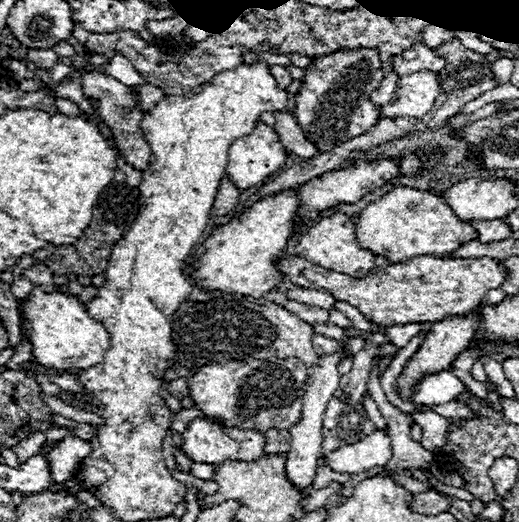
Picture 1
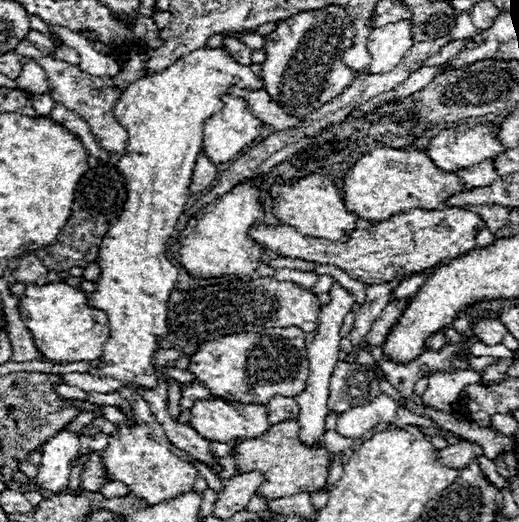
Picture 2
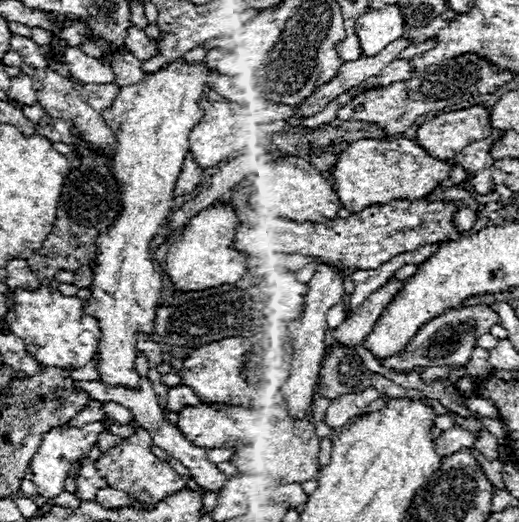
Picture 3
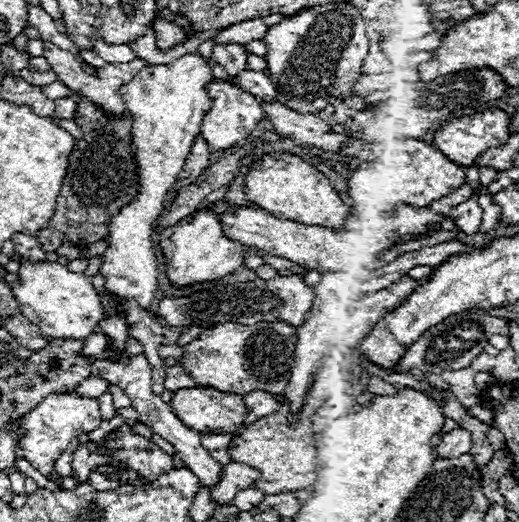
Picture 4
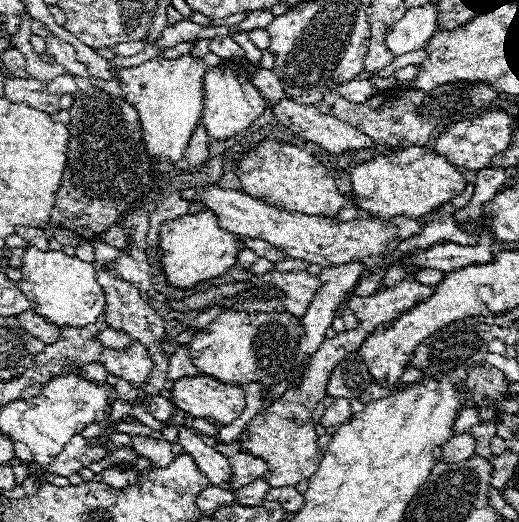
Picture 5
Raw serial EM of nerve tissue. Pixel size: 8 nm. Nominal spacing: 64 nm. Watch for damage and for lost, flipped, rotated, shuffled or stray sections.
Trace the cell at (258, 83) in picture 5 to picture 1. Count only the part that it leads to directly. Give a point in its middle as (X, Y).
(190, 135)

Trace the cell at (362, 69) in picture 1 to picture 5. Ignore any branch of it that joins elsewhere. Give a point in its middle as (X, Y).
(318, 45)

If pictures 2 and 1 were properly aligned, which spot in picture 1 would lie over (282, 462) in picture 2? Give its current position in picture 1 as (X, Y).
(269, 490)

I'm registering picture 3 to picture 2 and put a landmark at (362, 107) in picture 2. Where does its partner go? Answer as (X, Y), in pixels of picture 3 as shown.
(346, 97)

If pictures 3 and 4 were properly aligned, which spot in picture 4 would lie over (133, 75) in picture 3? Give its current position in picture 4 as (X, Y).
(149, 58)

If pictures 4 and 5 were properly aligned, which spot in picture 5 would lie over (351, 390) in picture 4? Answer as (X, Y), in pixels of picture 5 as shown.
(354, 397)

